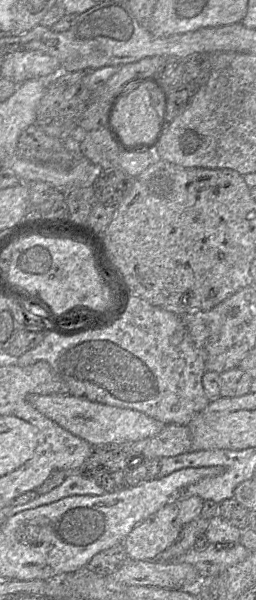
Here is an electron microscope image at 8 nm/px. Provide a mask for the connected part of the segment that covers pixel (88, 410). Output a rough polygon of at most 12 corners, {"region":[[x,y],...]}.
{"region":[[28,394],[92,446],[142,440],[166,425],[71,394]]}

